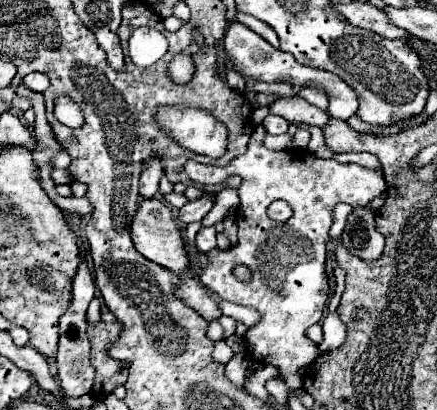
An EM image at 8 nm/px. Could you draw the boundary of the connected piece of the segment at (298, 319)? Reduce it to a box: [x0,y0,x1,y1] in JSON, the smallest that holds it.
[185,126,385,390]

